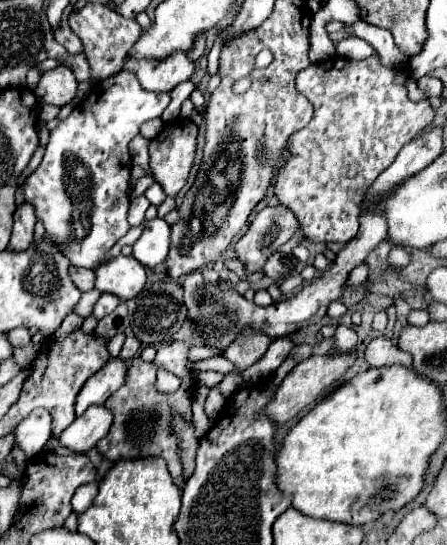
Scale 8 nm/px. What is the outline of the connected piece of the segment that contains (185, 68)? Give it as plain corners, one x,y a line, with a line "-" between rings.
174,53
166,61
126,61
126,71
134,71
146,91
172,91
178,83
188,81
194,73
194,63
186,53

